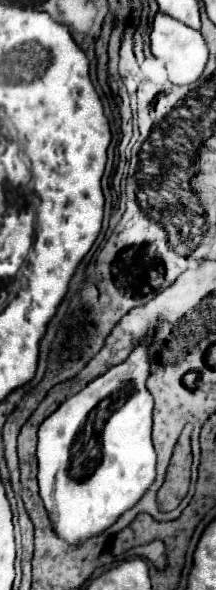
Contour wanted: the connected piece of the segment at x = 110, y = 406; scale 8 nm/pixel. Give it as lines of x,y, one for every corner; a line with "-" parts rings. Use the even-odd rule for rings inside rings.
144,340
144,344
140,344
132,356
120,364
110,368
104,376
92,380
84,390
80,390
76,396
64,400
56,412
52,412
40,426
38,432
38,484
40,484
40,496
44,500
44,506
48,510
48,516
58,532
58,536
62,536
68,542
80,542
84,540
84,536
96,536
96,532
104,532
104,528
110,528
122,512
130,510
148,490
148,486
154,482
156,476
156,452
152,446
152,396
148,396
148,388
146,388
146,378
148,378
148,340

